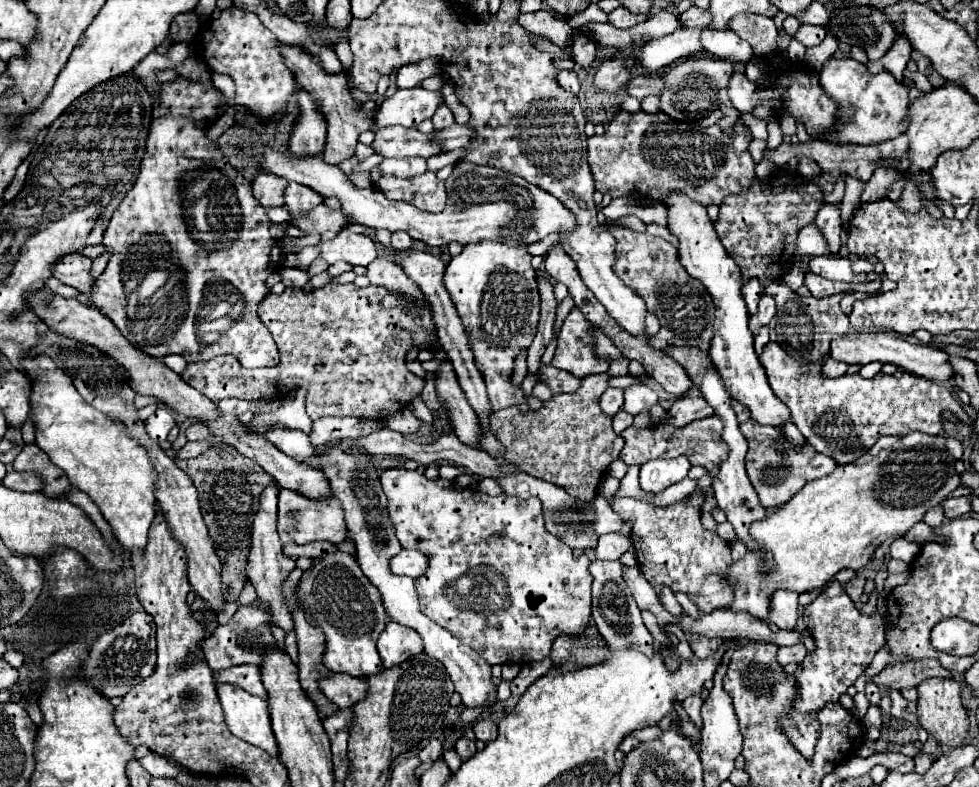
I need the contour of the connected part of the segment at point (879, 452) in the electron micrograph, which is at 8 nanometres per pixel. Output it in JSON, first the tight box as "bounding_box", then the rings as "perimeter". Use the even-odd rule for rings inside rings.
{"bounding_box":[728,432,960,620],"perimeter":[[[910,432],[906,436],[882,436],[862,458],[846,466],[836,466],[830,476],[812,480],[810,484],[806,484],[806,488],[802,488],[802,492],[798,492],[798,496],[794,496],[794,500],[786,502],[784,508],[774,510],[762,522],[754,522],[750,526],[752,538],[764,544],[762,552],[772,552],[778,566],[768,574],[762,574],[762,552],[748,552],[744,560],[732,564],[728,580],[734,588],[734,602],[730,610],[744,610],[760,620],[768,620],[768,606],[774,590],[786,588],[794,592],[806,592],[830,582],[834,574],[844,568],[864,568],[872,558],[874,550],[884,540],[904,536],[916,522],[924,518],[930,508],[946,500],[950,492],[958,486],[960,476],[954,470],[954,458],[946,450],[944,436],[928,436],[924,432]]]}

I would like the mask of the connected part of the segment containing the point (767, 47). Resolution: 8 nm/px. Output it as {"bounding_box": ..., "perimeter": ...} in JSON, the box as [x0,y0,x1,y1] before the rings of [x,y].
{"bounding_box":[730,14,778,56],"perimeter":[[[738,14],[734,20],[730,20],[730,28],[736,32],[742,40],[746,40],[756,56],[770,56],[776,46],[778,30],[772,22],[772,18],[758,16],[758,14]]]}

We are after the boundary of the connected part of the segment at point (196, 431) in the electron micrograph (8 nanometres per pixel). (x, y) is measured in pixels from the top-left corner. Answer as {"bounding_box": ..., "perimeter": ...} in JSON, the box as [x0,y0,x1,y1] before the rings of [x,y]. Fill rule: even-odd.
{"bounding_box":[186,422,210,440],"perimeter":[[[192,422],[188,428],[186,428],[186,438],[188,440],[208,440],[210,438],[210,432],[206,430],[206,426],[204,424],[200,424],[200,422]]]}

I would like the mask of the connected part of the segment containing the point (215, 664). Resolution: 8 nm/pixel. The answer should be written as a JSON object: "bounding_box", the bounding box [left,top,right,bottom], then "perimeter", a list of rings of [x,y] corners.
{"bounding_box":[202,604,274,672],"perimeter":[[[258,604],[240,606],[228,624],[218,626],[216,632],[212,632],[208,638],[202,640],[202,652],[204,652],[206,664],[214,672],[230,666],[238,666],[238,664],[260,664],[264,656],[264,646],[274,644],[274,636],[270,632],[270,618],[272,618],[270,612],[266,612]]]}

